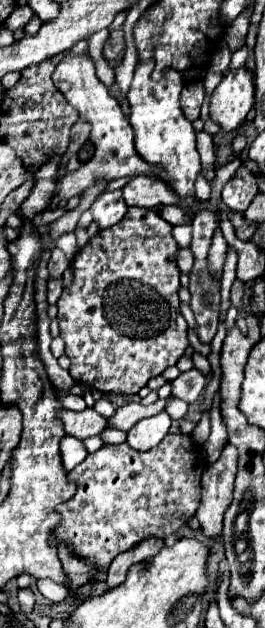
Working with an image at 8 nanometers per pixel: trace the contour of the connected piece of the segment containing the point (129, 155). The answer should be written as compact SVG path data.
M68 53L60 59L60 63L56 65L54 73L52 73L52 81L54 87L68 99L68 103L72 103L72 107L78 109L80 117L84 117L90 125L92 125L92 133L90 133L90 141L96 145L96 153L94 157L84 163L78 171L74 173L66 173L64 177L60 177L58 181L58 193L52 199L52 207L58 207L58 203L62 199L70 199L74 195L82 195L82 191L86 187L90 187L96 179L106 179L106 181L114 181L120 177L136 177L136 175L150 175L154 177L154 167L146 165L144 159L140 159L136 155L134 149L134 131L128 125L128 119L124 117L120 103L108 93L108 87L96 77L96 65L92 61L92 57L88 53L76 55L76 53Z

